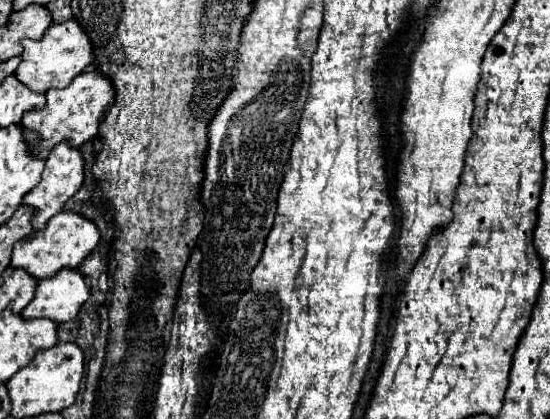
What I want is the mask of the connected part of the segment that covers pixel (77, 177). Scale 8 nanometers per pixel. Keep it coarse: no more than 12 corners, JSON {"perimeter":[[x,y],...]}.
{"perimeter":[[55,146],[23,198],[43,230],[83,184],[81,152]]}

